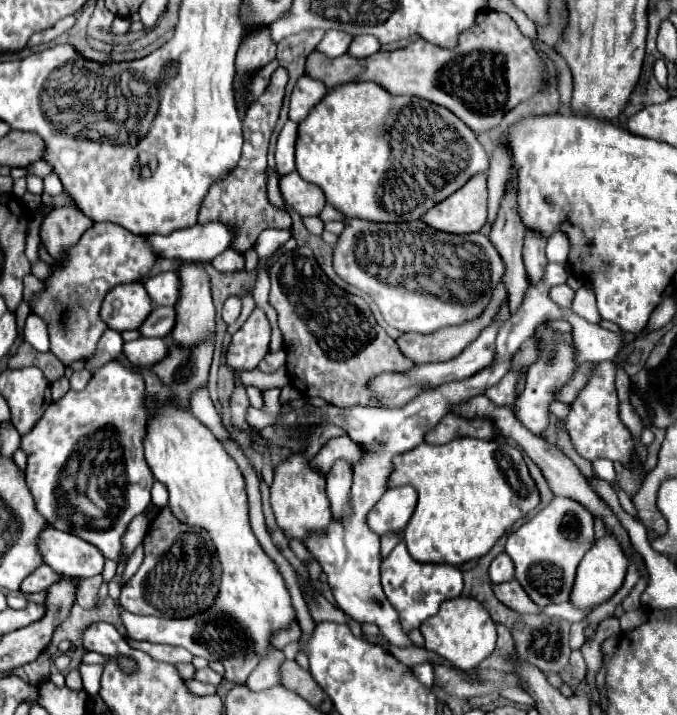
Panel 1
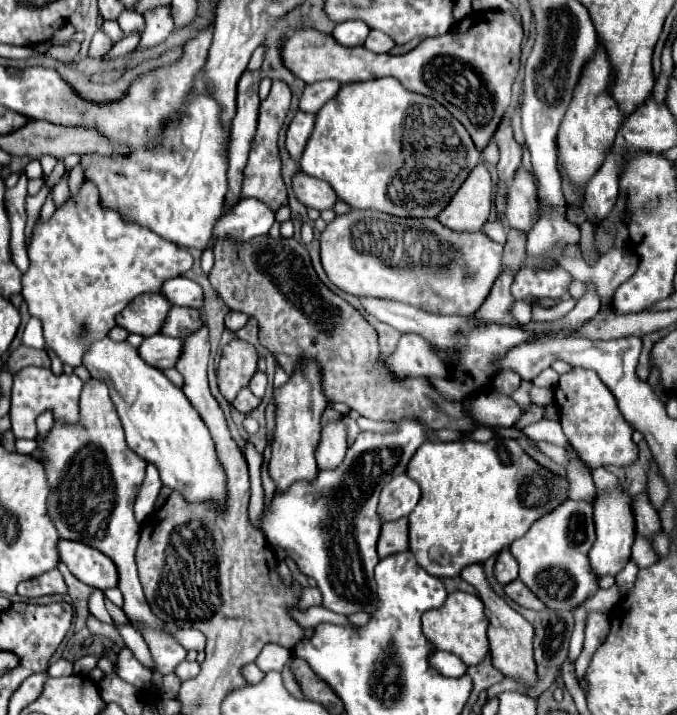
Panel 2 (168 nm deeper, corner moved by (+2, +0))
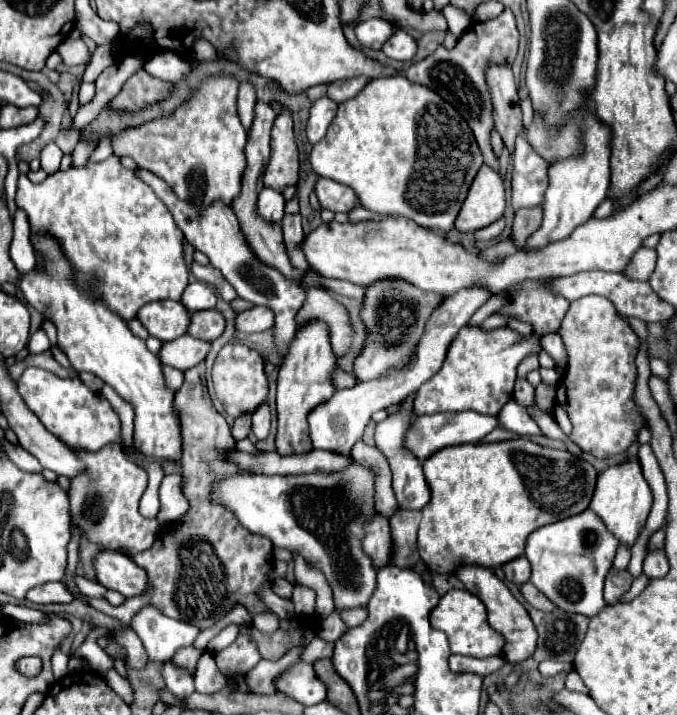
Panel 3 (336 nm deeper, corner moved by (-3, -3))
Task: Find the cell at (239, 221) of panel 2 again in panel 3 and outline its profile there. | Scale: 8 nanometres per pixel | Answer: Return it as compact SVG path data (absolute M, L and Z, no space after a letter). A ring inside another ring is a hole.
M264 188L258 196L258 214L264 220L272 220L272 222L280 222L284 216L284 196L282 192L274 190L274 188Z

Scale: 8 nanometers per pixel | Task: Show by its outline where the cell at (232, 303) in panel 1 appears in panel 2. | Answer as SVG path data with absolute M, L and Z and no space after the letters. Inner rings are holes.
M229 311L227 317L225 317L225 327L231 329L231 331L237 331L247 323L247 319L249 317L245 313L241 313L241 311Z

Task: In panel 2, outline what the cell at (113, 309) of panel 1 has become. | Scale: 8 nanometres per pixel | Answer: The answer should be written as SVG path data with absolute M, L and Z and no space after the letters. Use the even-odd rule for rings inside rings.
M161 293L137 295L137 299L133 299L133 303L129 303L121 315L117 315L117 325L143 337L155 335L159 333L169 307L169 301Z

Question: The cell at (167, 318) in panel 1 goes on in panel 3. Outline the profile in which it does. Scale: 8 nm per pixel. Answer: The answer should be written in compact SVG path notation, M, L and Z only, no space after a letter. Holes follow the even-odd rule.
M204 310L192 314L192 324L188 334L202 340L216 340L224 332L224 316L218 310Z

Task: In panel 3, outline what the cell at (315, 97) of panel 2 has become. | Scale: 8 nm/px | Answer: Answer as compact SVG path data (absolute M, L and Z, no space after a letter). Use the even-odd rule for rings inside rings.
M364 76L348 78L348 80L338 80L338 82L328 86L328 98L340 104L340 102L356 96L368 82L370 82L370 78L364 78Z

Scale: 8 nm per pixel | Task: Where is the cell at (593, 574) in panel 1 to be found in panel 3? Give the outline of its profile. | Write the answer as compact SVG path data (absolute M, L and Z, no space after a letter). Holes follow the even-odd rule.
M630 458L622 464L610 466L598 474L598 484L594 498L590 502L590 510L594 510L606 524L606 528L620 540L620 544L632 546L642 532L648 512L652 506L652 490L642 474L638 458Z

